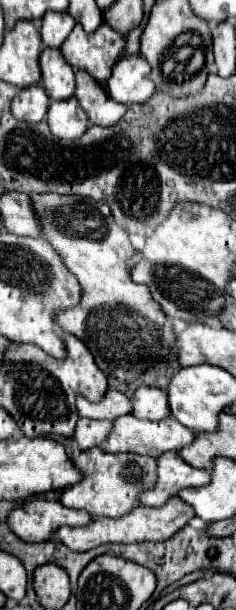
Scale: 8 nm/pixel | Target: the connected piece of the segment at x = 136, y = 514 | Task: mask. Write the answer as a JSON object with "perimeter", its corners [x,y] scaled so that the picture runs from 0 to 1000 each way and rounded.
{"perimeter":[[[742,815],[716,818],[716,825],[682,834],[648,831],[572,831],[547,844],[521,844],[513,851],[462,851],[462,848],[394,848],[394,857],[360,864],[258,864],[233,870],[233,880],[275,890],[301,903],[377,903],[445,890],[589,890],[589,887],[708,887],[750,870],[767,870],[809,851],[826,848],[826,838],[809,828],[792,828],[775,818]]]}

